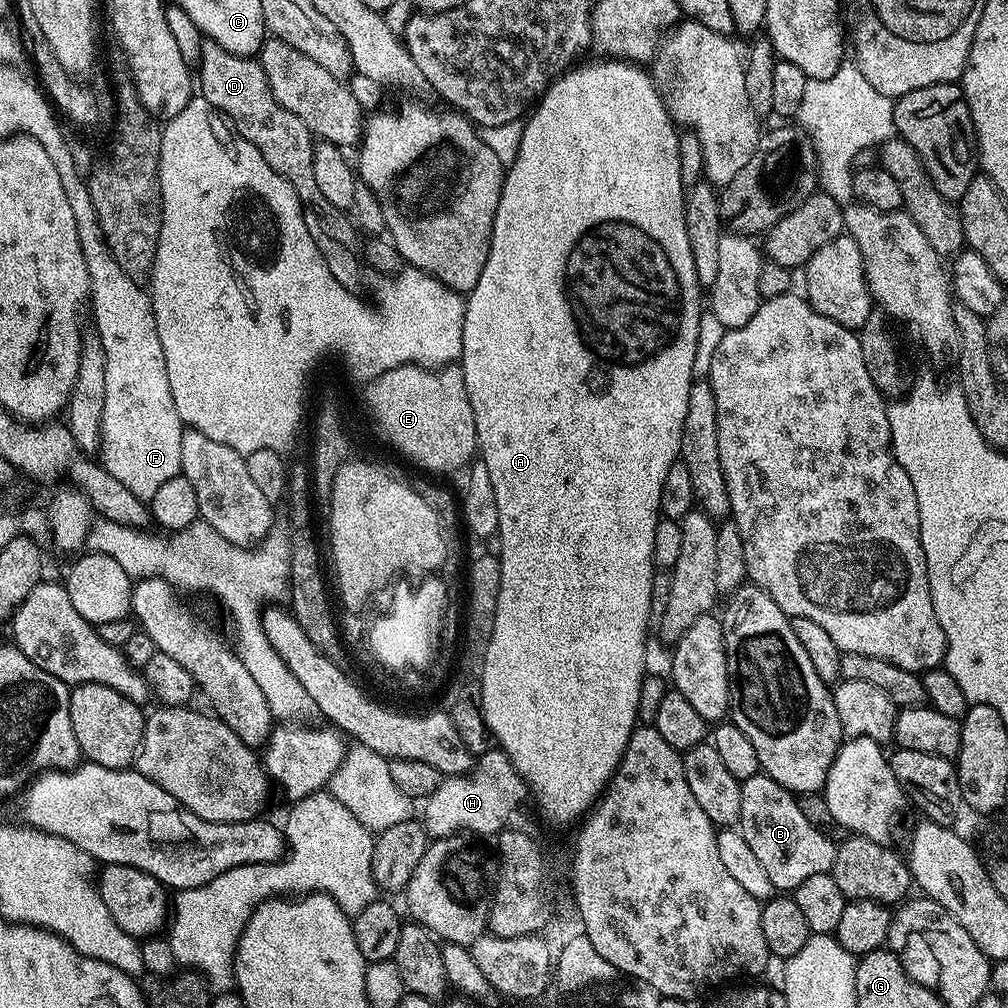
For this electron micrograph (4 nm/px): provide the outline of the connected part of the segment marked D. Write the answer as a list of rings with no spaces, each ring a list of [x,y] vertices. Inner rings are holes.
[[[208,42],[203,45],[198,68],[199,95],[217,112],[227,117],[231,127],[237,133],[241,132],[239,135],[262,159],[294,186],[315,185],[316,168],[312,165],[313,137],[304,121],[287,112],[274,98],[259,59],[239,56],[214,42]]]

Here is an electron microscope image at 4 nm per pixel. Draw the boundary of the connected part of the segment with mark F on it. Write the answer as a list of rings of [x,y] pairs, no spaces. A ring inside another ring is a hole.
[[[88,244],[88,273],[90,275],[90,305],[96,310],[98,343],[104,351],[105,398],[100,411],[98,456],[102,467],[118,478],[126,490],[141,498],[151,498],[162,482],[181,475],[180,454],[182,417],[172,396],[162,342],[156,316],[152,313],[149,293],[139,288],[133,277],[127,276],[108,251],[107,244]]]

